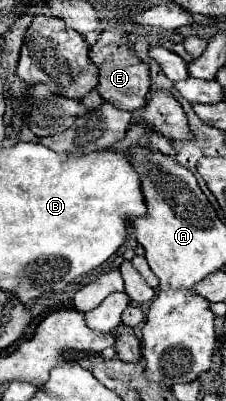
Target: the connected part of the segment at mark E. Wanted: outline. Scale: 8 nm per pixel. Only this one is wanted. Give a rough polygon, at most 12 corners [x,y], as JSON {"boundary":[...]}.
{"boundary":[[119,28],[91,48],[99,94],[135,112],[147,102],[149,66]]}

